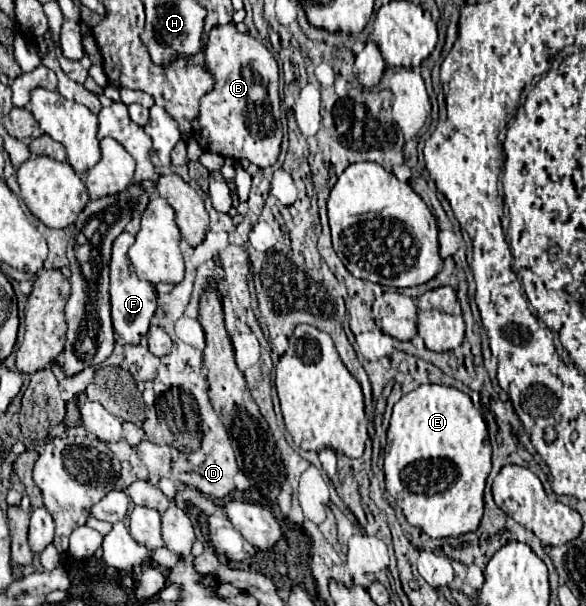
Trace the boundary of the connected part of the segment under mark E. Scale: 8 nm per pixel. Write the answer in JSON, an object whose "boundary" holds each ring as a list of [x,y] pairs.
{"boundary":[[[424,384],[404,394],[396,404],[388,426],[388,444],[384,448],[386,490],[402,508],[412,526],[422,528],[430,538],[460,536],[476,530],[484,512],[484,484],[492,468],[490,440],[482,414],[472,406],[468,394],[438,384]]]}

